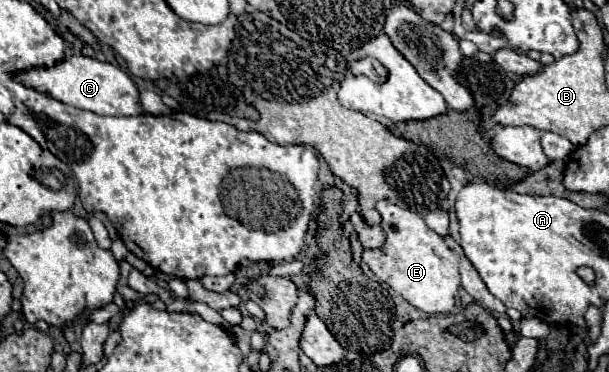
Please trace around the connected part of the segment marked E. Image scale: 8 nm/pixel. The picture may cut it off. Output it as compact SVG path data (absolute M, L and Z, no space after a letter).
M379 201L377 211L381 215L381 229L385 231L385 245L381 249L365 249L361 253L363 263L419 311L427 315L449 313L459 289L459 257L417 213L389 201Z

